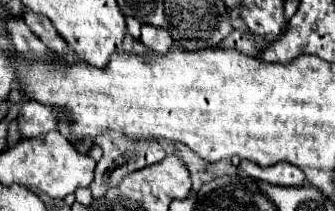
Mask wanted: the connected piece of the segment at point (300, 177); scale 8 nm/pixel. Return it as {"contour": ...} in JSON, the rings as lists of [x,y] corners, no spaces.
{"contour":[[[243,159],[239,165],[249,177],[253,179],[261,179],[267,181],[271,185],[283,185],[283,187],[299,187],[305,183],[305,175],[303,171],[299,171],[299,167],[289,165],[289,163],[277,163],[271,167],[261,167],[249,159]]]}

